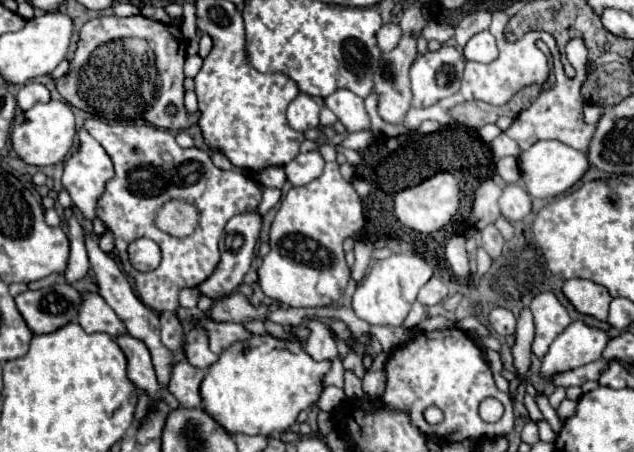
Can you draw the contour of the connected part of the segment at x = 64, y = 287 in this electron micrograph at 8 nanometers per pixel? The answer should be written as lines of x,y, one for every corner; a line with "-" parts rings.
56,282
52,288
26,290
16,296
16,306
32,334
48,334
74,322
78,316
80,292
70,284

